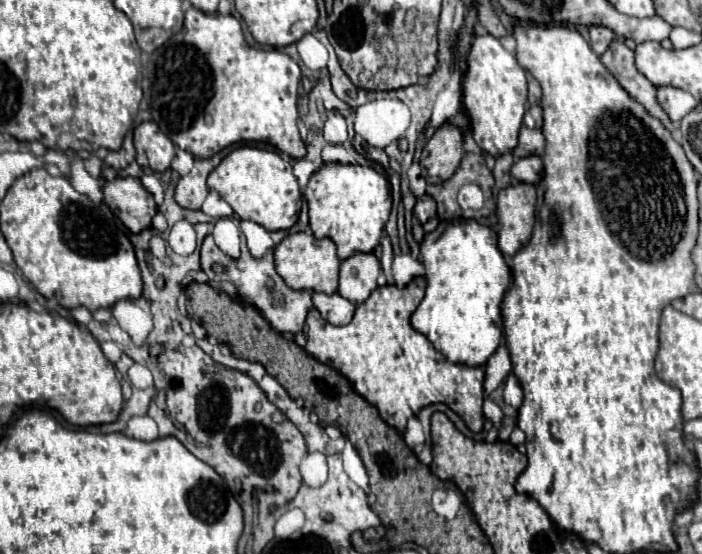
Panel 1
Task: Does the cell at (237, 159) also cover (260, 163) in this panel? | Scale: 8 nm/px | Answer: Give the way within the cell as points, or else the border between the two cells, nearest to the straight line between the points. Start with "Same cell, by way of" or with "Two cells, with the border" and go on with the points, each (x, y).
Same cell, by way of (248, 156)

